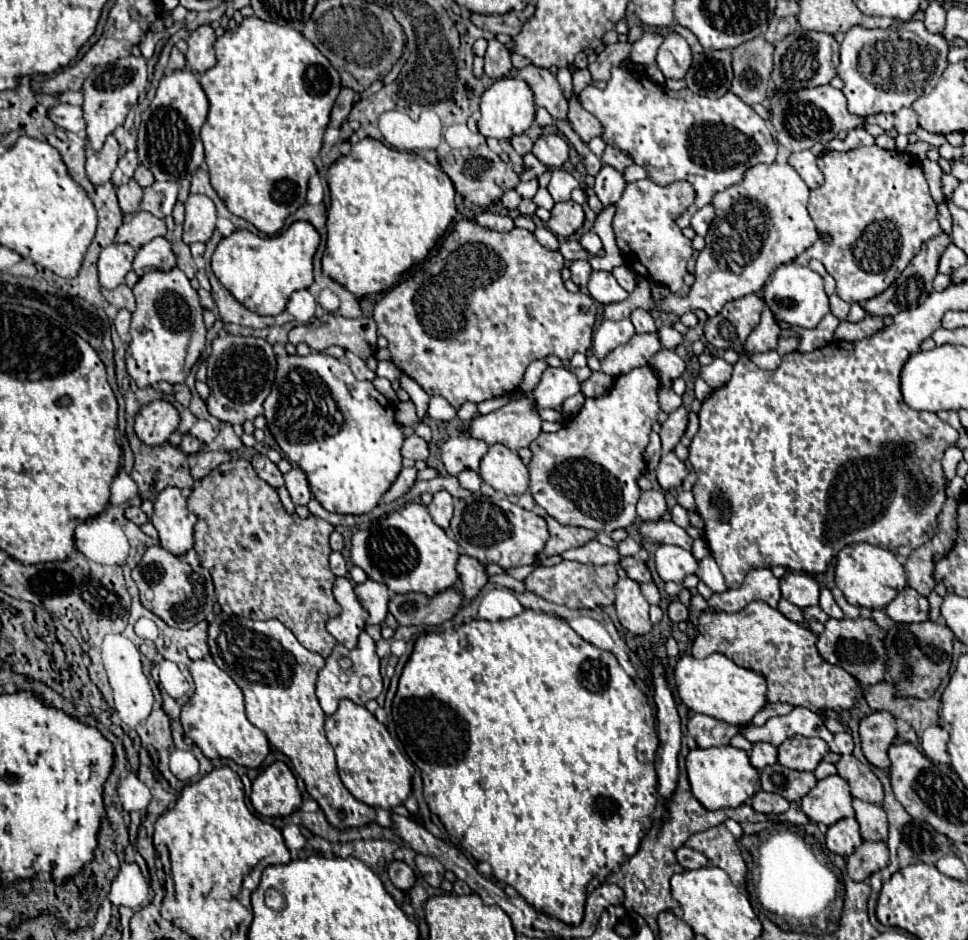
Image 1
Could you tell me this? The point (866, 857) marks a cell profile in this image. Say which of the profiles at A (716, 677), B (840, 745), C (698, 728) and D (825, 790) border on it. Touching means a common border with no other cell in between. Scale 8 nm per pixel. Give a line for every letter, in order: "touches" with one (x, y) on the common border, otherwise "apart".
A: apart
B: apart
C: apart
D: apart

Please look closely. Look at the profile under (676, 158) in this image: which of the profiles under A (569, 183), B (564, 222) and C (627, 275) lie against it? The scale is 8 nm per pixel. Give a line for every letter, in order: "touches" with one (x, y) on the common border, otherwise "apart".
A: apart
B: apart
C: apart

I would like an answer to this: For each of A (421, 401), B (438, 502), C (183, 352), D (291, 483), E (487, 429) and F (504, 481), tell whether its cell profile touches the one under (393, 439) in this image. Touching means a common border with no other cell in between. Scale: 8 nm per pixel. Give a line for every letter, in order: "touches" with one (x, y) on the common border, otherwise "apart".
A: apart
B: apart
C: apart
D: touches (305, 478)
E: apart
F: apart

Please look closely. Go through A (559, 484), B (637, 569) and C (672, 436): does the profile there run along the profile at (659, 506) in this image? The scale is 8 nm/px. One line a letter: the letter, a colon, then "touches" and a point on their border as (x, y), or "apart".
A: touches (636, 504)
B: apart
C: apart

